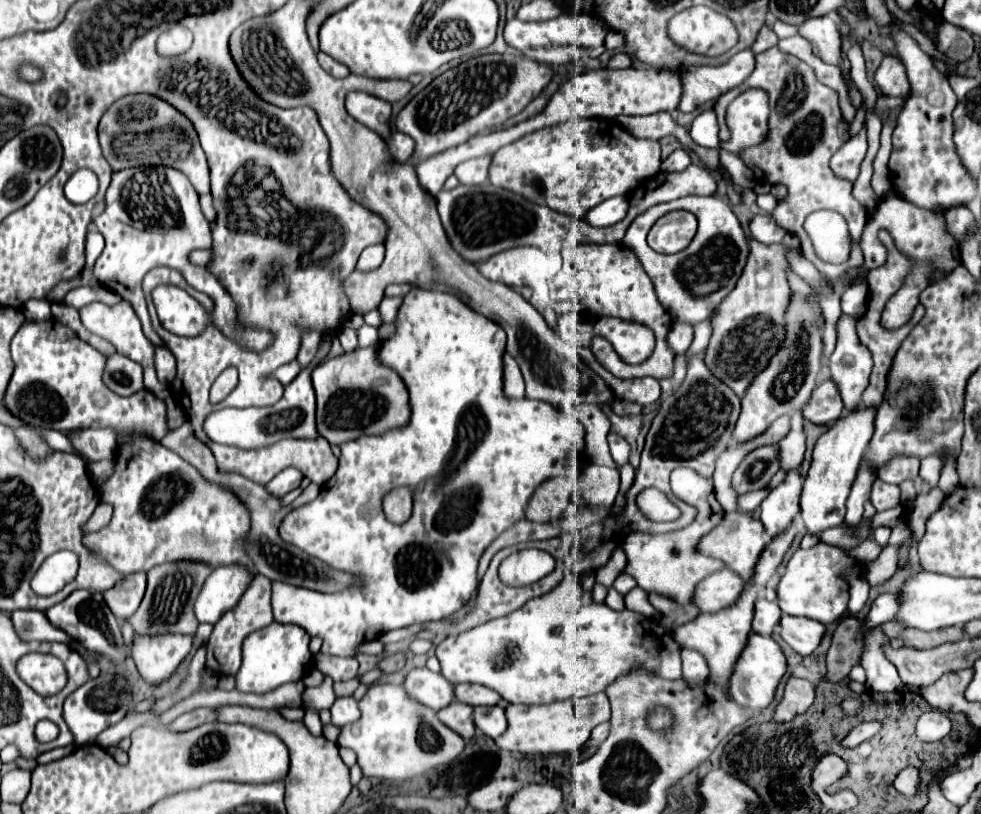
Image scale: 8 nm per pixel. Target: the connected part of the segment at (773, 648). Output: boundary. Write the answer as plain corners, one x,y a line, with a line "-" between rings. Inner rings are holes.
750,633
746,647
742,649
742,653
736,661
736,669
730,677
730,697
748,709
760,711
760,709
768,707
770,701
774,699
776,687
784,673
786,673
786,657
784,657
780,645
772,637
764,637
760,633

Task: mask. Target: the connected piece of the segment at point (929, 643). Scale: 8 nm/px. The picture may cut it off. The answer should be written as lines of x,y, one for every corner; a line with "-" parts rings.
948,627
948,629
940,629
940,631
918,631
918,629
908,629
902,631
898,637
892,639
892,647
900,649
900,647
916,647
916,649
932,649
938,647
942,643
948,641
960,641
964,639
964,629
962,627

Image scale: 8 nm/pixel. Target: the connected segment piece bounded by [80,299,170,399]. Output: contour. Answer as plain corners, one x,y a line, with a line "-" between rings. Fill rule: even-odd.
122,299
120,303
116,303
116,305
112,305
112,307
104,305
104,303
98,303
98,301
96,301
96,303
90,303
90,305
86,305
86,307
80,309
80,319
82,319
84,327
86,327
90,333
94,333
94,335
98,335
98,337
110,341
110,343
116,347
118,353
122,353
124,357
128,357
128,359
132,359
132,361
136,361
136,363
142,365
142,369
144,369
144,385
146,385
146,389
148,389
150,393
154,393
154,395
160,397
160,399
166,399
166,397
170,395
168,387
162,385
162,383
158,381
158,377
156,377
156,369
154,369
154,347
152,347
152,343
144,337
140,319
136,317
136,311
132,309
132,305
128,305
128,301

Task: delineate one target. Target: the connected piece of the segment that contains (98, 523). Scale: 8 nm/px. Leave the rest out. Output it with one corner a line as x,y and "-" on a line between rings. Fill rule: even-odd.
100,502
98,507
94,509
92,517
82,525
82,531
84,533
90,533
90,531
100,531
108,521
112,518
113,507
105,502

